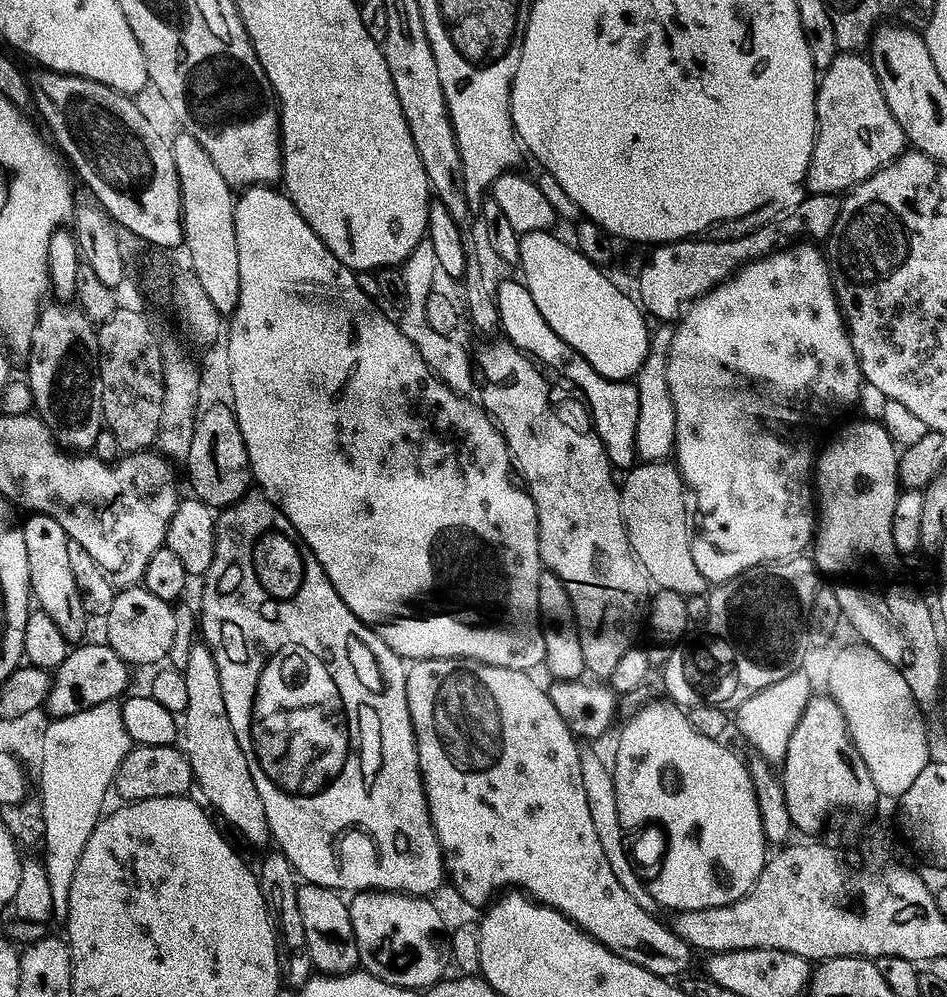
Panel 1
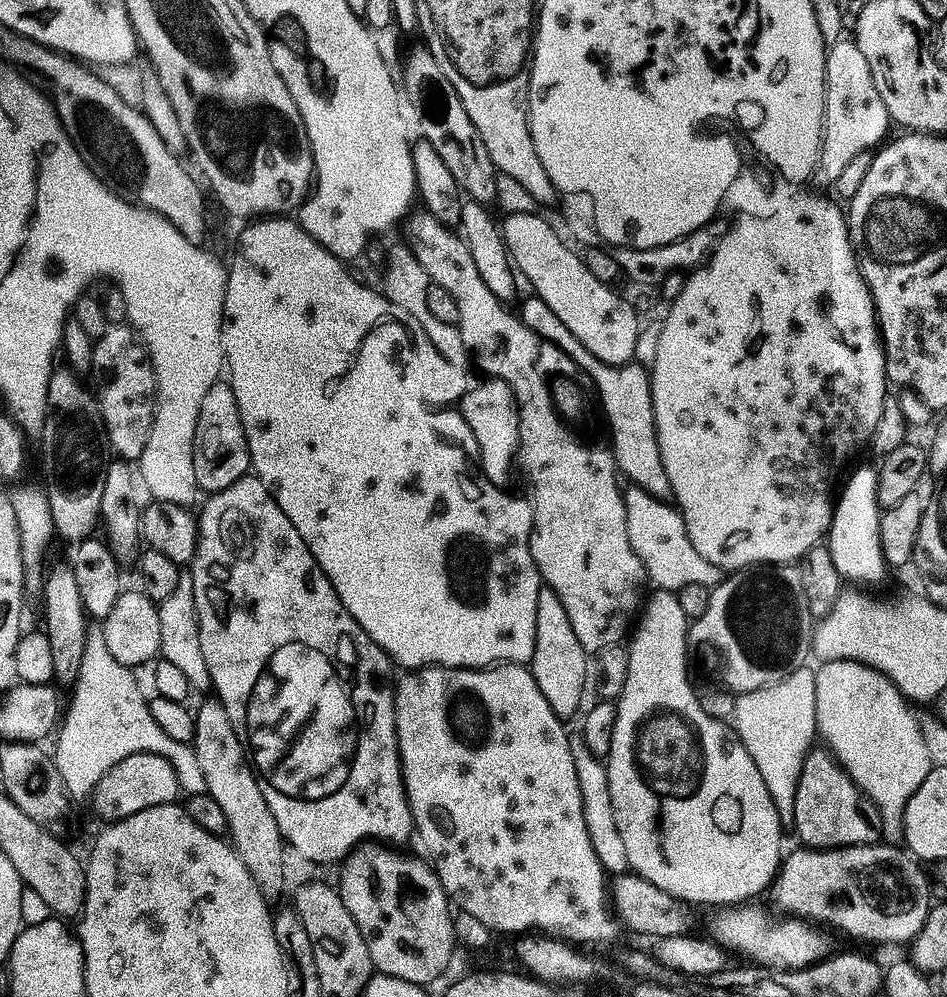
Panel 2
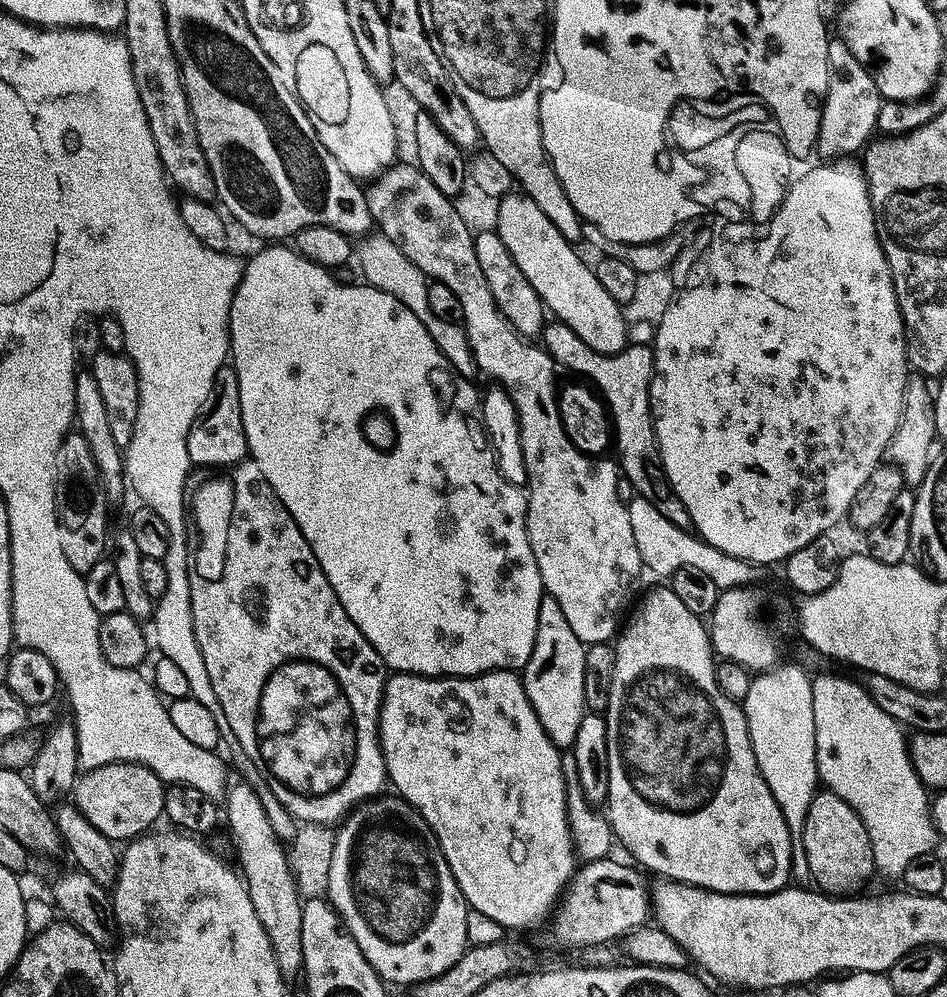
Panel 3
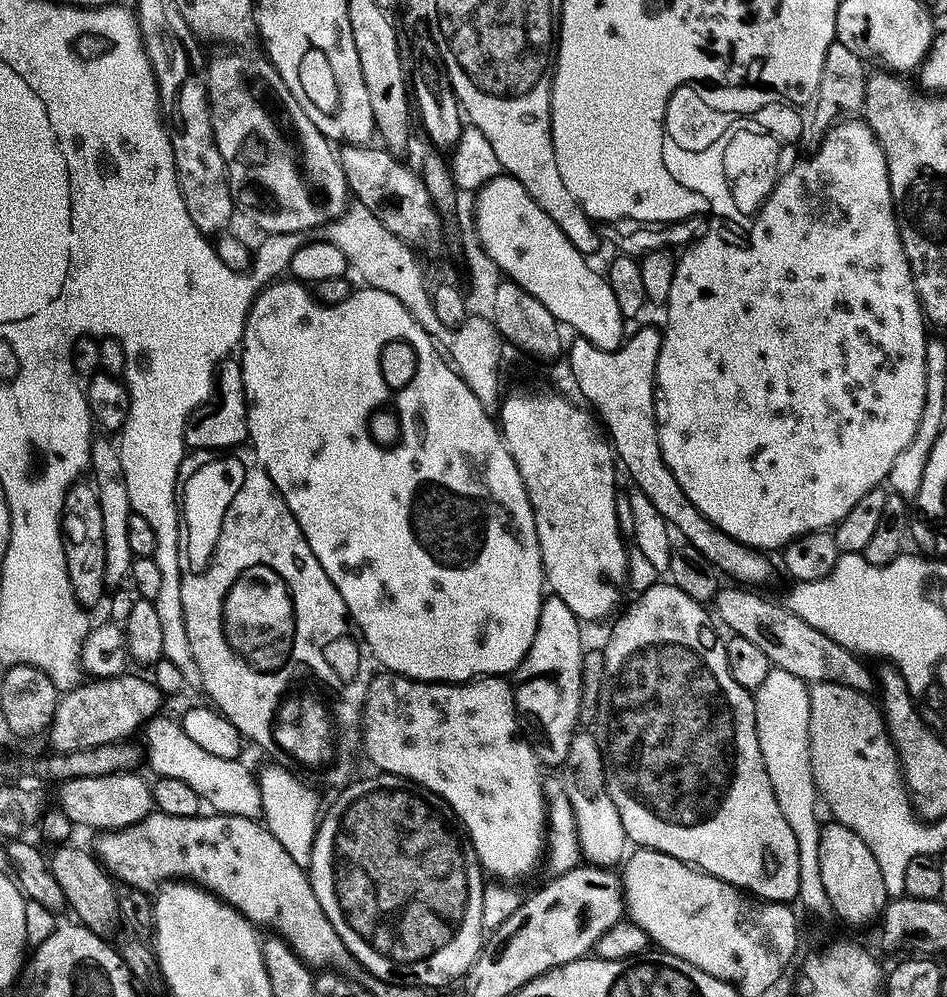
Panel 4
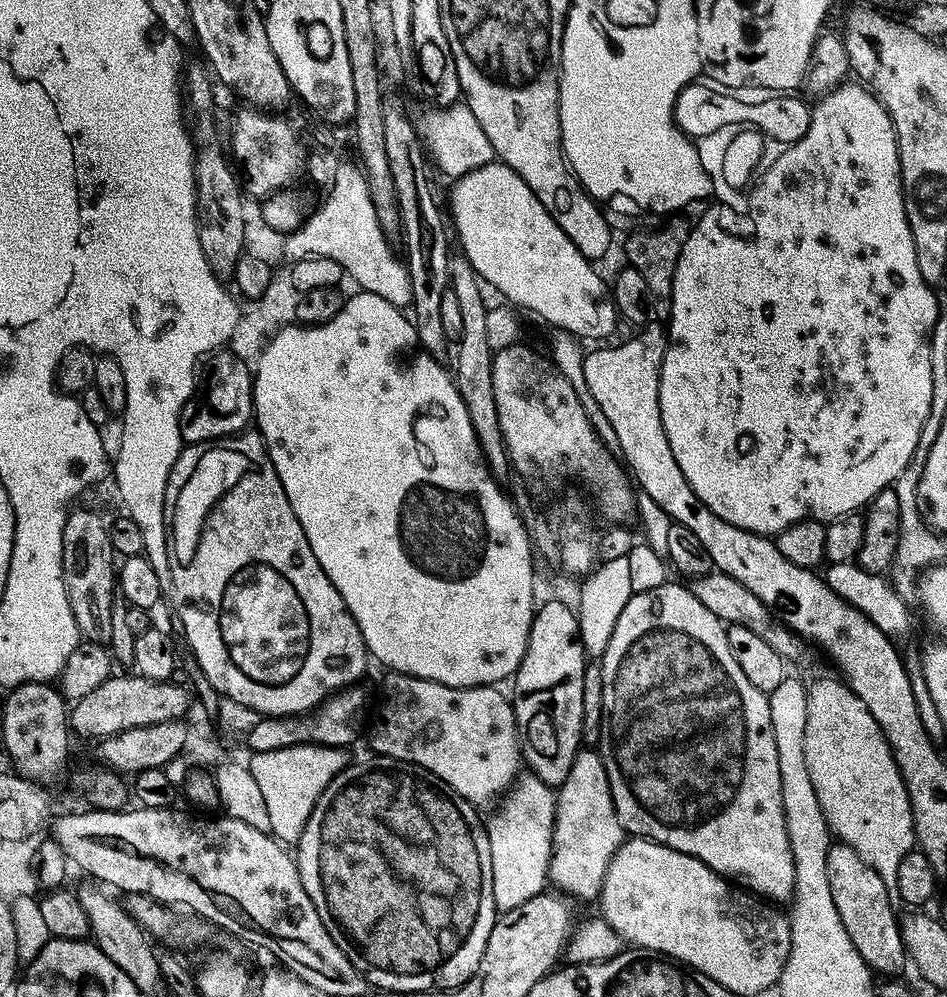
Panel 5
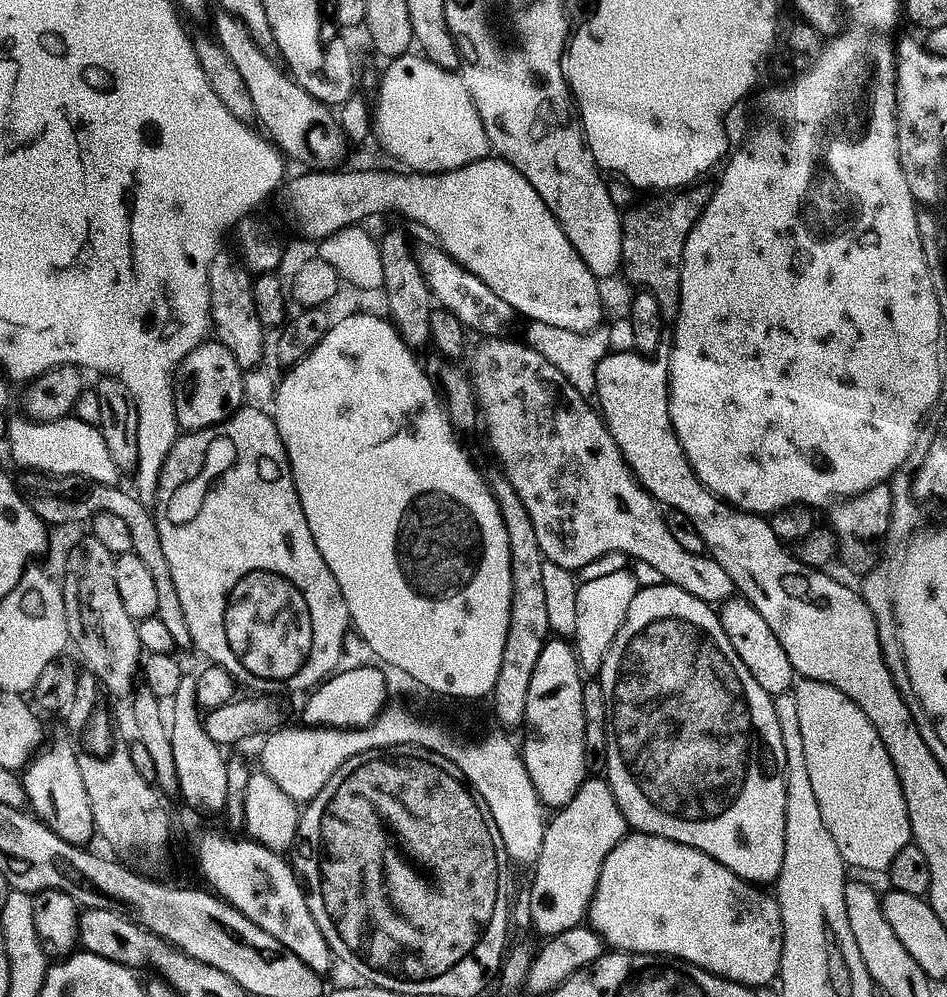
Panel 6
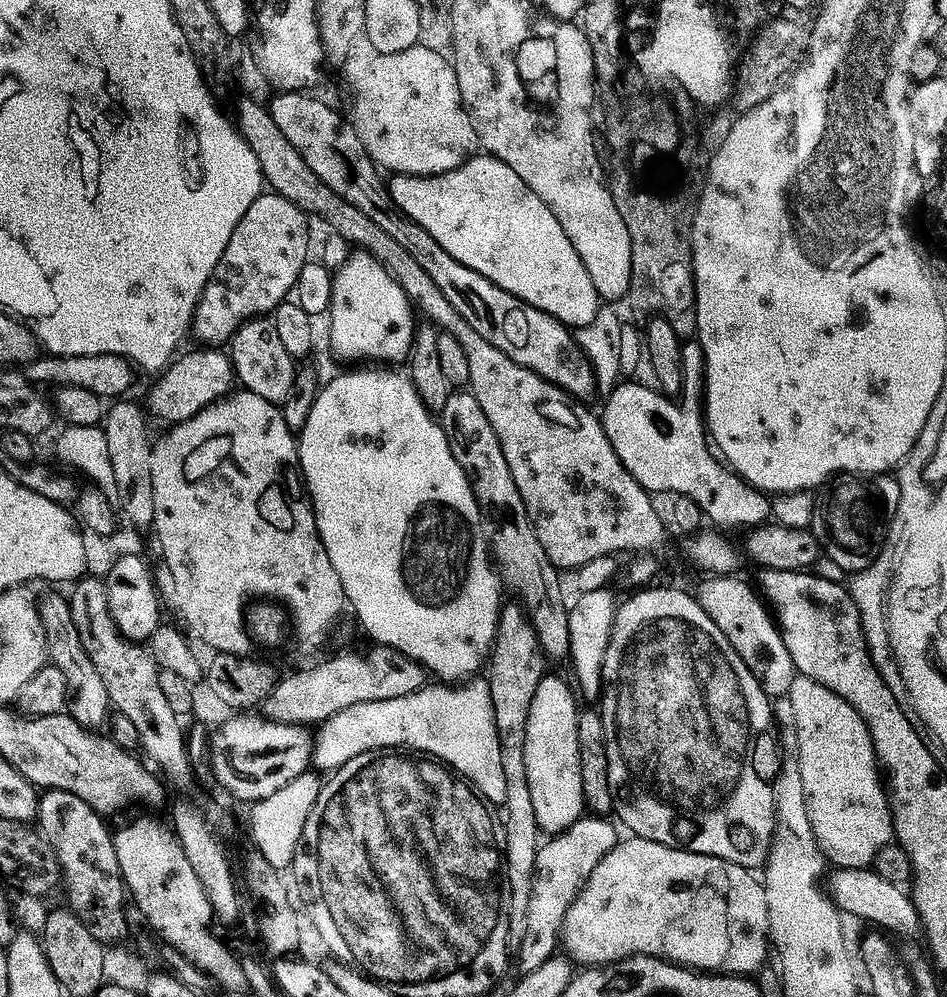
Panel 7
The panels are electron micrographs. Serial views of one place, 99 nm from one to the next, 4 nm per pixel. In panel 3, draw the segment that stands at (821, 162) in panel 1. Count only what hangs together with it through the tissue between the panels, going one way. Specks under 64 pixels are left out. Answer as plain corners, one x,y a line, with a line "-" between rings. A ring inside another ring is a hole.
833,39
829,46
829,86
821,114
819,155
824,155
823,159
831,162
853,157
856,151
859,153
877,135
881,103
879,88
866,66
854,56
854,51
843,39

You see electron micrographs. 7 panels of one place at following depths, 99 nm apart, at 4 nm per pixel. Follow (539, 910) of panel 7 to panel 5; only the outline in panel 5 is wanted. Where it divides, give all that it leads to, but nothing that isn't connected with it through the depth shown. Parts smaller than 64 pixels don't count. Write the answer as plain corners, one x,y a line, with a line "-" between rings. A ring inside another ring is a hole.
582,750
576,756
574,770
570,770
570,778
559,785
556,796
551,887
573,901
599,901
604,895
606,874
625,842
626,833
616,813
604,760
599,751

